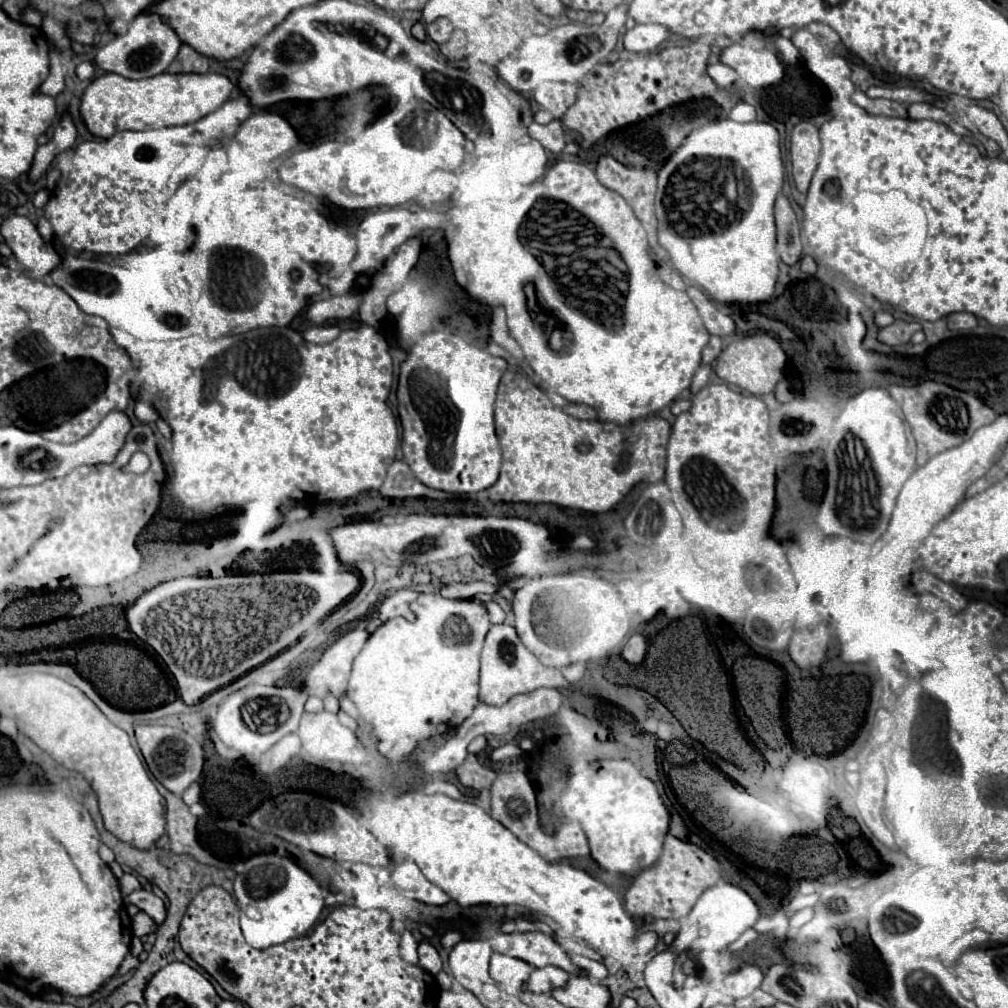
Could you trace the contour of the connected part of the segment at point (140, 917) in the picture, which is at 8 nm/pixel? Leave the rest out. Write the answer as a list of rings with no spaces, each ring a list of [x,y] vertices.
[[[139,911],[139,913],[133,917],[133,933],[135,933],[137,937],[143,937],[143,935],[147,935],[147,933],[155,933],[155,929],[157,929],[157,925],[153,923],[153,919],[151,919],[147,913]]]

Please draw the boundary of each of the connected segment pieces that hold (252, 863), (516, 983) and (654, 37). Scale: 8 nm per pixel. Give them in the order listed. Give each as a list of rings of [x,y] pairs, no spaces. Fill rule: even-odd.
[[[257,855],[245,861],[243,873],[235,879],[235,897],[241,909],[241,931],[245,941],[255,949],[265,949],[277,943],[285,943],[295,937],[303,937],[319,919],[323,911],[323,889],[313,877],[295,865],[291,859],[279,855]],[[253,905],[259,911],[259,919],[249,919],[245,909]]]
[[[493,953],[489,963],[489,973],[493,981],[497,981],[497,985],[501,985],[501,989],[505,989],[505,993],[509,995],[519,995],[523,991],[531,969],[533,967],[529,963],[503,953]]]
[[[647,23],[647,25],[635,25],[625,33],[625,49],[635,51],[635,53],[647,53],[653,51],[657,45],[661,45],[667,37],[671,35],[665,25],[657,23]]]

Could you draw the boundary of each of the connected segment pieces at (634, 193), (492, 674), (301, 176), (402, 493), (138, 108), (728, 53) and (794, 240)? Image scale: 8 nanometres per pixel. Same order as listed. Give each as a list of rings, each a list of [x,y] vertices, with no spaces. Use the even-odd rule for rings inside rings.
[[[603,155],[599,159],[595,173],[601,185],[619,193],[631,205],[631,209],[635,211],[637,219],[643,223],[649,235],[649,245],[653,253],[663,253],[657,243],[657,217],[653,209],[655,189],[657,189],[655,175],[641,169],[627,169],[611,155]]]
[[[501,623],[491,625],[483,653],[481,653],[481,693],[479,699],[487,705],[503,705],[513,695],[529,693],[539,687],[567,687],[569,683],[563,679],[561,671],[545,667],[519,639],[515,627]]]
[[[413,101],[391,109],[373,125],[369,135],[355,141],[327,141],[295,151],[281,163],[279,179],[315,197],[327,197],[339,207],[368,209],[367,217],[379,209],[391,211],[396,205],[413,201],[431,171],[455,171],[465,157],[465,141],[465,135],[439,109]]]
[[[393,461],[387,473],[385,483],[381,485],[379,493],[391,499],[411,499],[411,497],[429,497],[429,499],[447,499],[449,495],[443,491],[435,491],[425,487],[417,477],[411,473],[405,461]]]
[[[105,73],[83,93],[81,115],[87,129],[97,137],[111,137],[115,131],[157,129],[169,125],[195,123],[219,109],[235,89],[233,81],[219,73],[161,73],[145,79],[125,79],[117,73]]]
[[[731,45],[721,51],[721,61],[733,67],[751,87],[769,87],[783,79],[783,65],[779,57],[769,49],[757,51],[751,47]]]
[[[785,195],[777,197],[775,203],[777,221],[777,251],[785,265],[795,265],[801,259],[801,237],[797,227],[797,217]]]

